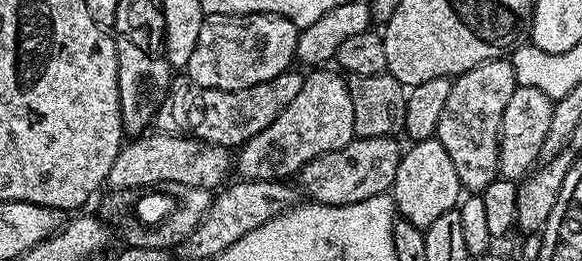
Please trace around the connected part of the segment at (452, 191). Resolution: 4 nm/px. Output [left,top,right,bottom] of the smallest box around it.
[390,139,462,229]

